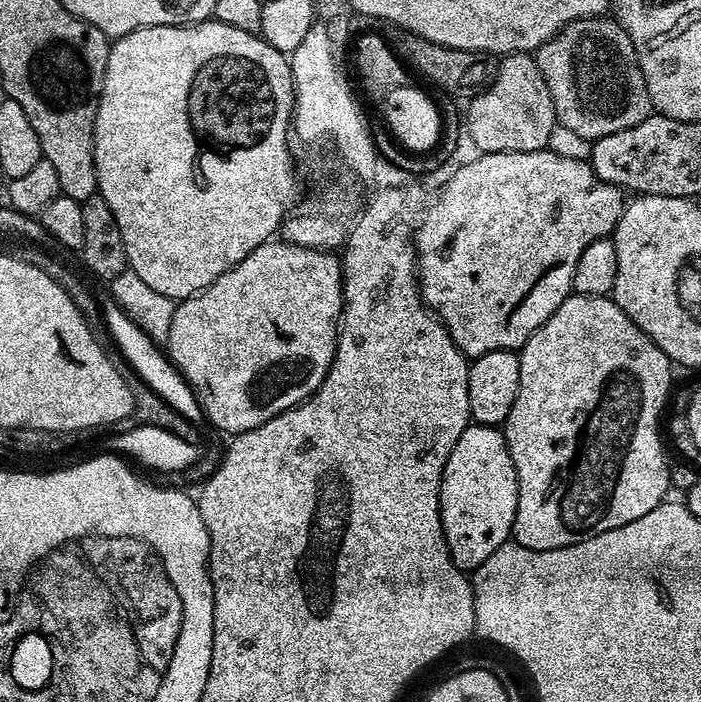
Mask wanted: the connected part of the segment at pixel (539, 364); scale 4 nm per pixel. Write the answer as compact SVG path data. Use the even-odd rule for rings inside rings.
M570 294L564 299L562 306L558 306L558 310L550 314L543 328L539 328L524 343L518 355L520 357L518 394L514 398L514 406L510 406L510 414L502 425L518 478L518 510L512 527L515 543L530 550L558 550L574 546L586 538L606 534L606 530L618 530L618 526L626 526L626 522L634 522L642 518L642 514L650 514L650 510L665 503L667 496L664 495L670 492L668 483L670 460L664 457L664 444L660 441L660 411L663 410L664 403L668 400L668 391L672 388L674 368L667 354L641 332L639 326L616 305L616 301L608 296L588 297Z

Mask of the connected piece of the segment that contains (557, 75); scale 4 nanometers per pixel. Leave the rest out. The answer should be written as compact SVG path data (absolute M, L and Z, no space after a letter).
M607 15L586 16L583 20L571 20L566 27L555 32L550 39L535 49L534 59L554 102L559 127L574 130L582 138L593 142L606 134L618 134L630 126L638 126L646 117L653 115L646 78L640 69L636 43L619 19L607 20Z

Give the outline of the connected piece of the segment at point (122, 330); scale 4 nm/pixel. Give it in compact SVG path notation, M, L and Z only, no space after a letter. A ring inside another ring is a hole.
M110 300L107 303L102 308L105 327L109 328L116 342L114 343L115 347L124 355L134 373L140 377L143 384L152 389L173 410L181 414L188 423L197 428L201 427L204 415L192 388L185 382L184 376L177 371L172 361L153 343L149 336L125 315L121 308L115 304L115 301Z

